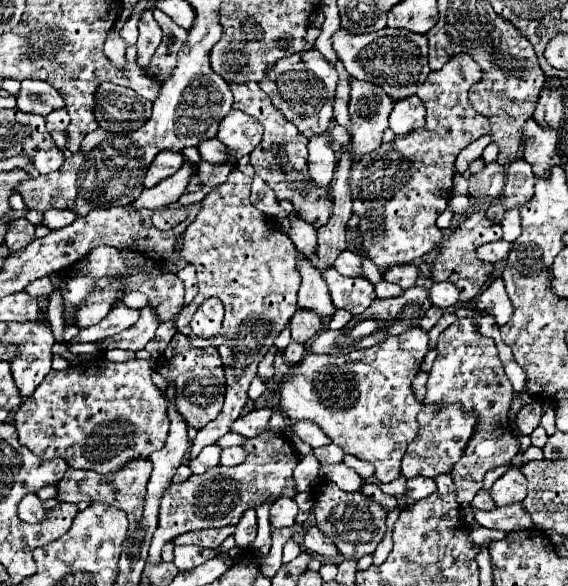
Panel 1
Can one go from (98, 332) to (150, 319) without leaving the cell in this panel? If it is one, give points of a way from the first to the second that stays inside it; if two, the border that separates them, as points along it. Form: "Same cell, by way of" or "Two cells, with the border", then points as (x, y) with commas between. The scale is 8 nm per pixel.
Two cells, with the border (96, 343), (109, 338), (109, 336), (120, 334), (123, 330), (129, 329), (133, 324), (136, 324), (140, 318), (140, 310)

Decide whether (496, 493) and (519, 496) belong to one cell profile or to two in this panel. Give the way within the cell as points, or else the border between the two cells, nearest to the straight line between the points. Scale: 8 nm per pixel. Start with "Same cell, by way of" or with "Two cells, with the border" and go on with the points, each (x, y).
Same cell, by way of (508, 495)

